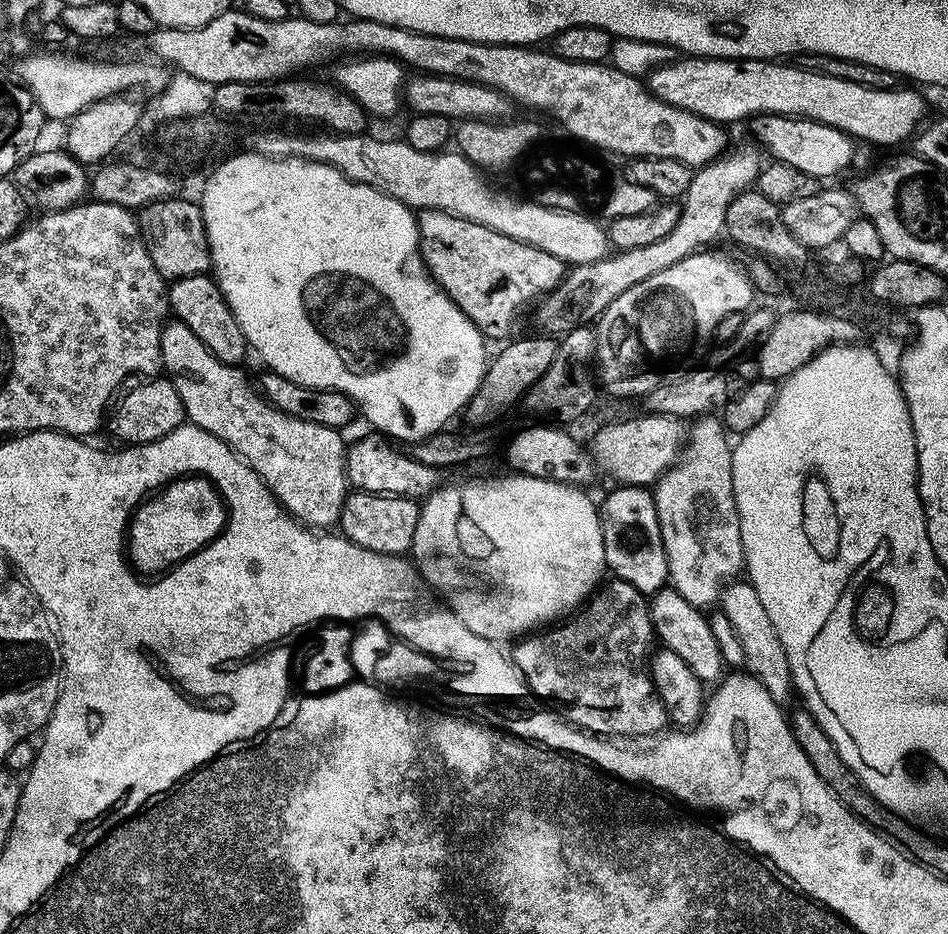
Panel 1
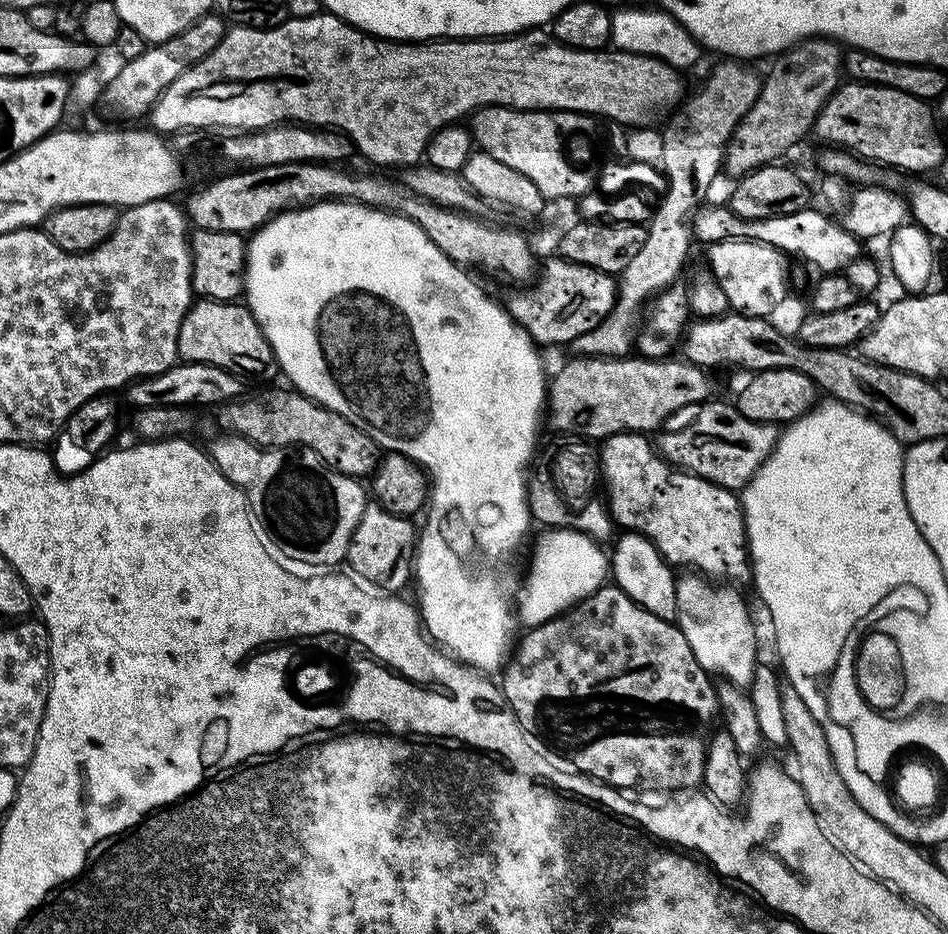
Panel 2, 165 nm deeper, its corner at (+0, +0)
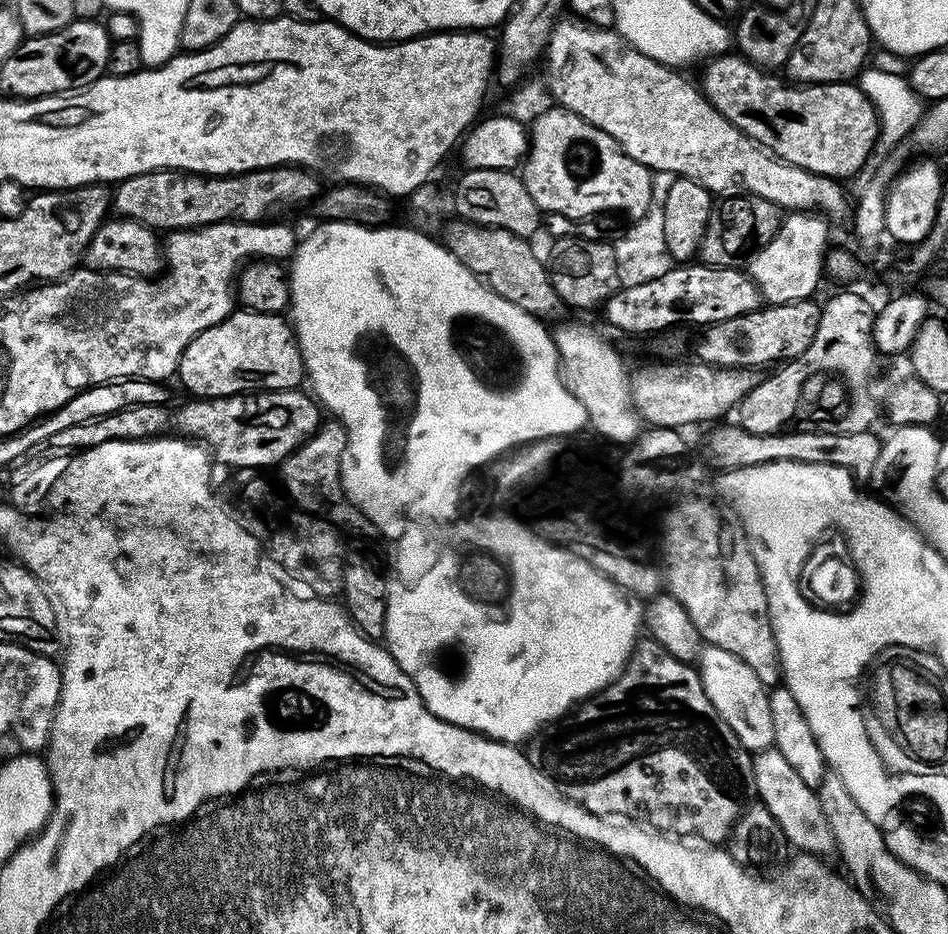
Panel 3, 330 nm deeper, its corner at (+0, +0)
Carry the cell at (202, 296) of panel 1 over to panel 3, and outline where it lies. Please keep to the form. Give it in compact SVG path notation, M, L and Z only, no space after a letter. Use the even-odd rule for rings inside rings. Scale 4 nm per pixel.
M233 310L222 322L199 332L186 346L178 369L178 380L196 398L299 389L305 376L304 359L291 323L280 314L247 310Z

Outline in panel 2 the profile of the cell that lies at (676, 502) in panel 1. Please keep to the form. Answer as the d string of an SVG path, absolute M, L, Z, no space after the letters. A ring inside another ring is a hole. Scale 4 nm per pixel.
M684 574L677 579L676 597L678 610L675 623L679 624L694 658L713 677L741 690L747 689L758 663L756 657L756 628L744 600L735 592L735 587L721 586L696 574Z

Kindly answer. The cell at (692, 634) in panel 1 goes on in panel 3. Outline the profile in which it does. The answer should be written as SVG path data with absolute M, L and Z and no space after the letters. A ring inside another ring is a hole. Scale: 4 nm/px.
M760 750L752 756L752 782L751 787L756 788L759 803L764 804L766 810L774 816L774 821L778 822L781 827L783 839L789 844L792 843L796 850L801 850L806 854L824 854L820 852L832 852L835 849L833 835L830 834L830 826L826 822L826 818L822 814L822 806L820 805L820 797L817 789L798 776L793 766L786 762L786 758L777 750Z

